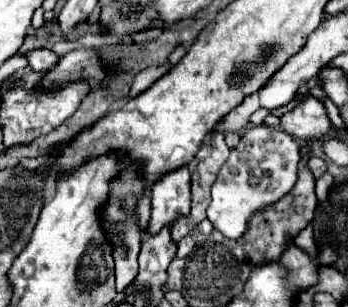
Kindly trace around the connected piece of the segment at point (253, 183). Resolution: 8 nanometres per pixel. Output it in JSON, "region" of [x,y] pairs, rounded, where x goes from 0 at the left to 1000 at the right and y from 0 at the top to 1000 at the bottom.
{"region":[[[767,407],[710,420],[624,570],[624,590],[606,616],[612,655],[595,681],[595,713],[652,779],[693,779],[716,739],[716,713],[739,687],[790,668],[802,648],[813,648],[813,635],[842,616],[853,590],[859,518],[865,498],[853,459],[819,427]]]}

